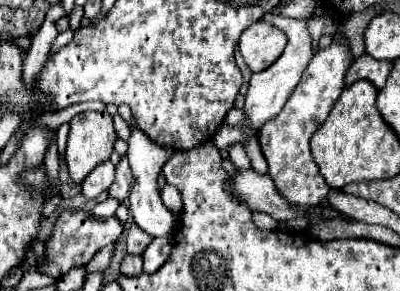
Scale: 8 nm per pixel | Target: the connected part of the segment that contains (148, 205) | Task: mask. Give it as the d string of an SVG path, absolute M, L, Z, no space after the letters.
M135 125L131 127L131 137L129 137L129 165L133 169L133 177L135 183L131 187L131 195L129 195L129 211L133 215L133 221L151 237L161 237L161 235L169 235L169 231L175 225L173 213L163 205L161 201L161 193L157 187L157 173L161 171L161 167L165 165L165 161L171 157L171 149L159 147L157 143L153 143L143 131L139 131Z

